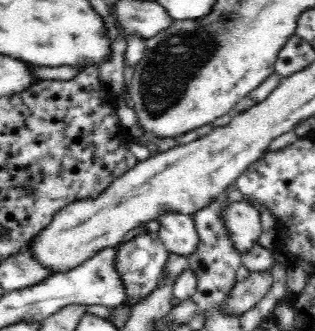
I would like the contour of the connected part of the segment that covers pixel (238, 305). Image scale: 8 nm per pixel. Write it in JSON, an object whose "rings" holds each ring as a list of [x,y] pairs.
{"rings":[[[269,270],[251,272],[245,281],[237,282],[225,301],[225,310],[242,315],[243,312],[251,309],[257,301],[263,299],[273,283],[273,275]]]}

